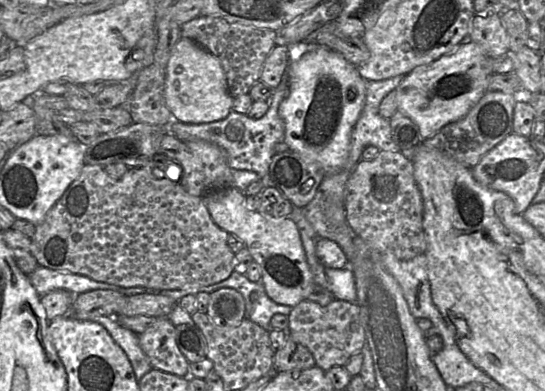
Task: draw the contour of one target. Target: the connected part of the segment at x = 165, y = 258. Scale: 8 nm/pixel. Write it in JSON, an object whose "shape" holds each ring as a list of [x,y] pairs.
{"shape":[[[147,163],[141,167],[129,168],[120,179],[110,177],[101,165],[85,164],[77,179],[68,186],[61,198],[35,227],[36,231],[32,237],[31,254],[35,257],[38,265],[56,271],[83,275],[96,281],[114,284],[120,287],[148,287],[159,290],[176,290],[191,286],[206,286],[227,279],[234,271],[233,259],[235,254],[227,244],[228,232],[214,223],[203,198],[190,195],[178,181],[172,181],[167,177],[156,178],[152,174],[150,166],[147,166]]]}

